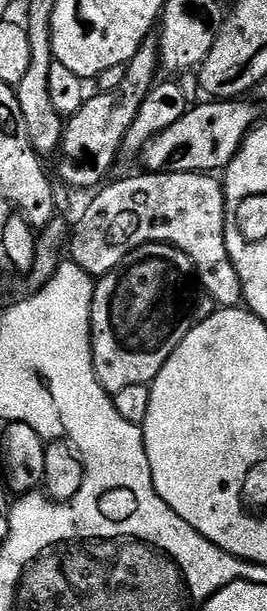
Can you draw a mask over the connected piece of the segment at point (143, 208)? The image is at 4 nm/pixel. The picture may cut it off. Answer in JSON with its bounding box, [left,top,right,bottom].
[70,173,244,306]

